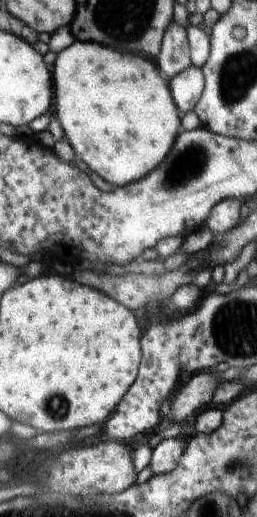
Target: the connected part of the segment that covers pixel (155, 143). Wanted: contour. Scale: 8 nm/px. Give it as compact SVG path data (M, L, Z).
M74 40L65 50L58 52L53 65L53 78L56 78L57 85L54 116L63 126L63 132L77 158L81 158L105 182L118 187L147 177L153 169L163 164L173 148L181 122L177 116L177 106L171 98L170 82L161 78L151 60L135 54L123 54L97 42Z

